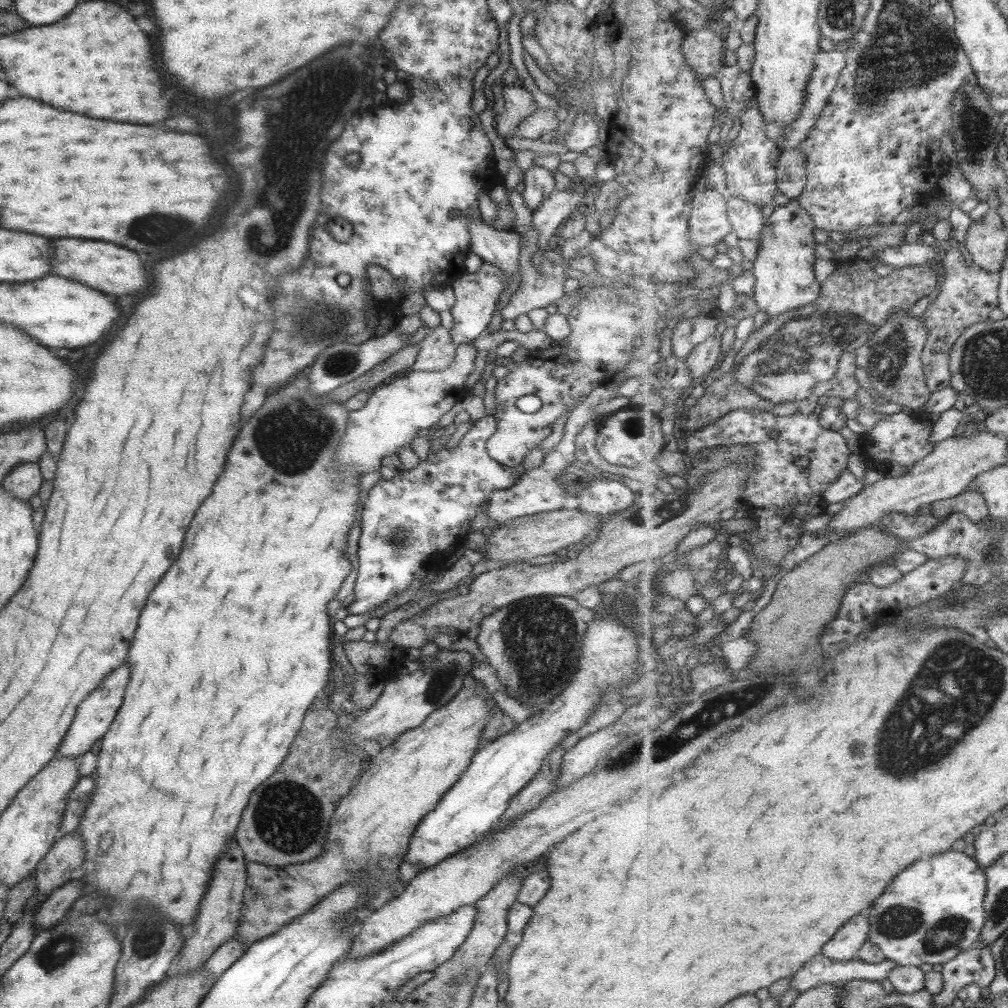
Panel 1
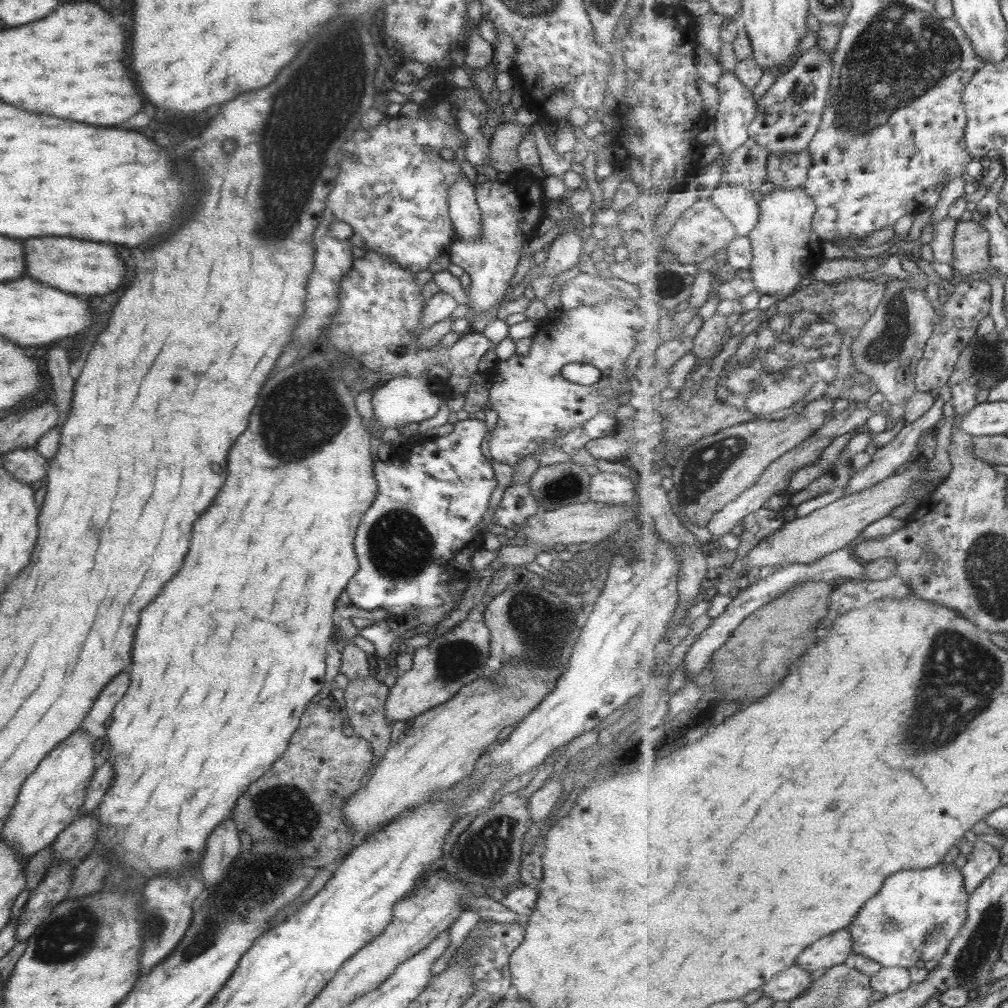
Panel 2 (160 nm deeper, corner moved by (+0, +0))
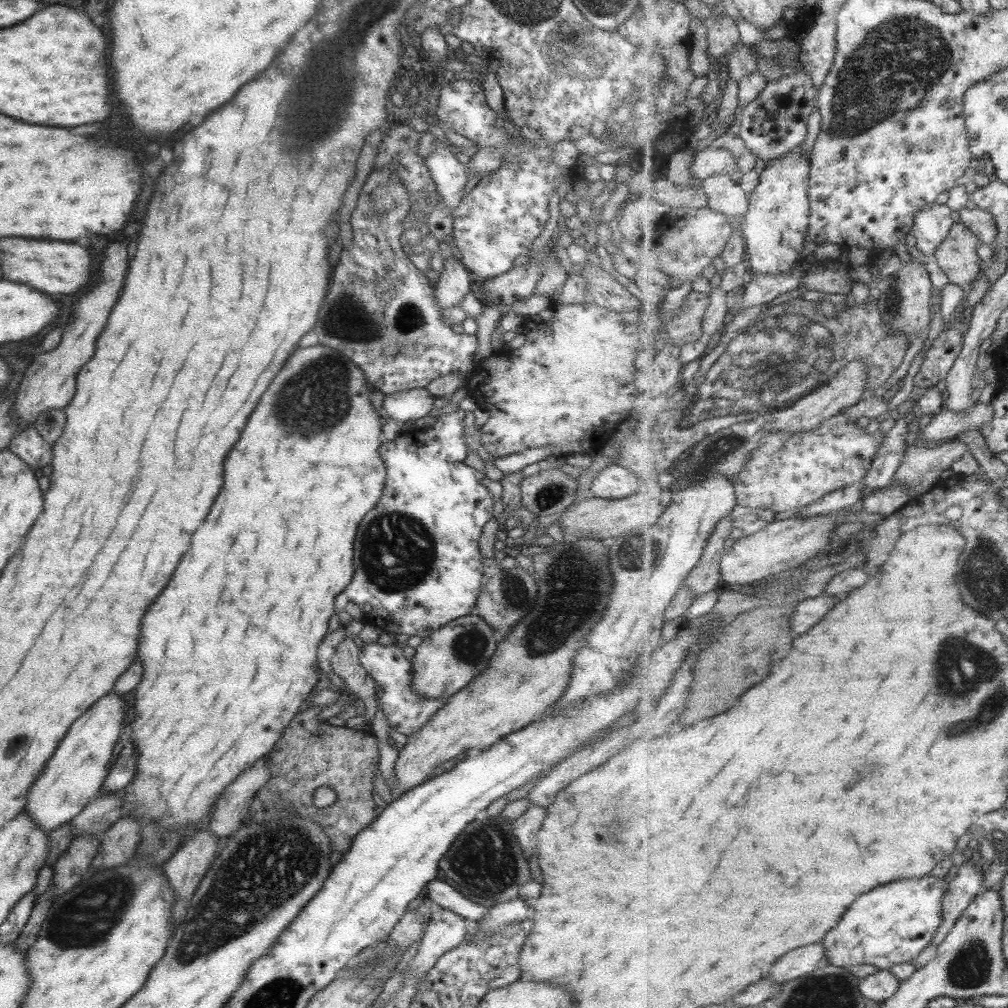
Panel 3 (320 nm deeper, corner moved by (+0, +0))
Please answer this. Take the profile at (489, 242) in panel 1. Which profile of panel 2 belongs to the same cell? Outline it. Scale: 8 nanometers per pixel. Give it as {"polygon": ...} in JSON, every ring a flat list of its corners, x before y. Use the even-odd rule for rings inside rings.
{"polygon":[[459,175,449,186,448,217,456,241,476,239,480,235,480,214,474,196,474,186,465,175]]}

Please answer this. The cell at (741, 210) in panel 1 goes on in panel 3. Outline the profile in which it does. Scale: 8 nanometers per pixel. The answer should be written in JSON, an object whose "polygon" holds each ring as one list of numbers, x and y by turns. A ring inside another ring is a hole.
{"polygon":[[715,175,706,178,702,187,709,198,708,206,713,210,737,220,749,212,749,196,740,188,732,175]]}

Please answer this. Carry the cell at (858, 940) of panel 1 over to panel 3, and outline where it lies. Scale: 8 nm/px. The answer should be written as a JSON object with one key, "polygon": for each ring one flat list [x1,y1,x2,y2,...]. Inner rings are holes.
{"polygon":[[822,941,796,948,783,955,767,977,774,982,786,983,813,972,821,961,828,962]]}

